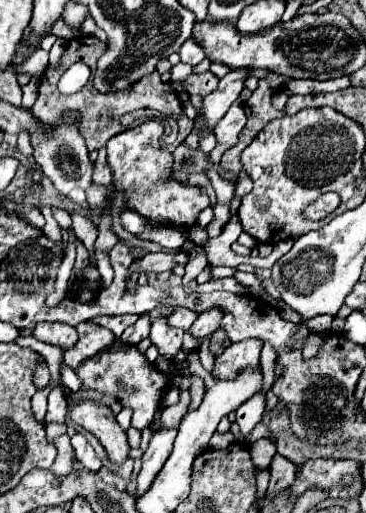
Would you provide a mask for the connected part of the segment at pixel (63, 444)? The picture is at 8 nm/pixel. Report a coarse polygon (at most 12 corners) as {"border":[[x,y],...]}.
{"border":[[60,435],[52,443],[58,449],[52,471],[64,477],[72,471],[74,449],[70,437]]}

